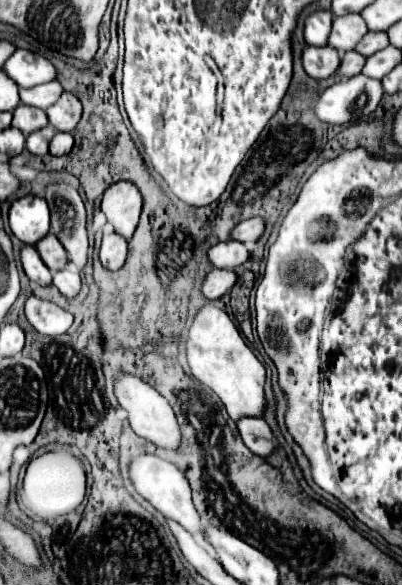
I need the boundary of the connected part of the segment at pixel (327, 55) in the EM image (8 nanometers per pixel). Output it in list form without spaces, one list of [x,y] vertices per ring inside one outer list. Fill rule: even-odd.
[[[304,46],[302,50],[302,64],[308,76],[316,80],[324,80],[338,70],[338,50],[330,46]]]

